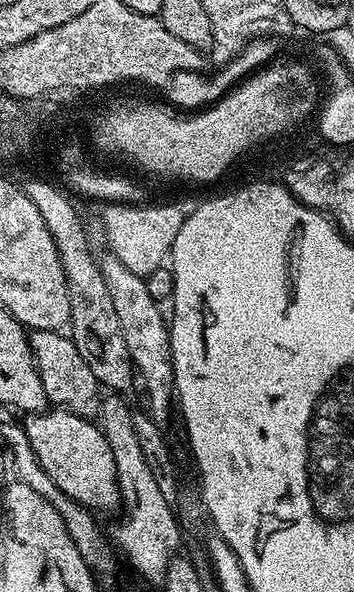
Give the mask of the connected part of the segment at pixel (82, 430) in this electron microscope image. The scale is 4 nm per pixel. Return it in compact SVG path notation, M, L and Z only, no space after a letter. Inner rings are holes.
M52 407L42 413L25 416L22 426L26 439L30 439L30 447L34 447L34 455L38 455L38 463L42 463L42 471L54 479L66 496L93 511L118 505L120 484L114 451L110 451L110 443L106 443L106 435L95 420Z

